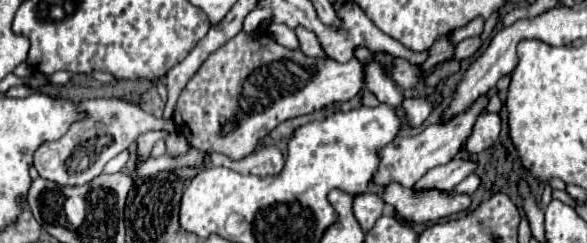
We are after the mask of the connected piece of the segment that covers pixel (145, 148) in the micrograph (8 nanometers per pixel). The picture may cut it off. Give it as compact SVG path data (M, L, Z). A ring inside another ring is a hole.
M152 130L152 132L146 132L146 134L138 136L138 156L142 156L142 160L150 158L152 146L154 146L158 140L164 140L166 136L168 136L166 130Z

